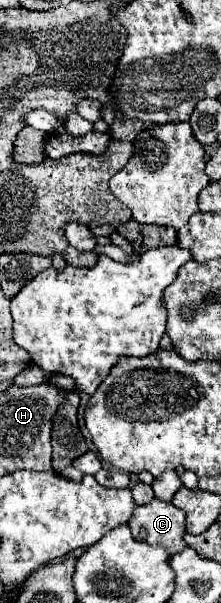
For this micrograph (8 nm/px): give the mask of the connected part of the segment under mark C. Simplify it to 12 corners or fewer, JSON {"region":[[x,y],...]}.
{"region":[[153,499],[137,507],[135,539],[165,547],[169,557],[187,547],[185,515]]}

